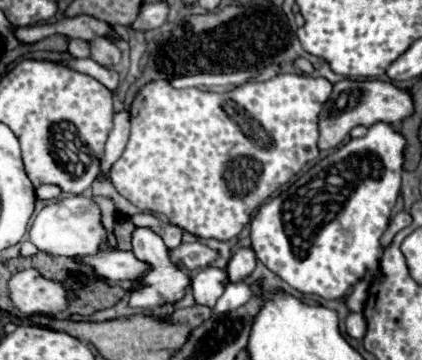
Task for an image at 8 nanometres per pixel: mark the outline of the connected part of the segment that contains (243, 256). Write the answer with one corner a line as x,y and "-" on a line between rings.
239,249
233,257
231,257
231,261
229,261
229,265
227,265
227,275
229,275
229,281
231,283
241,283
241,281
245,281
251,273
253,273
253,269
255,269
255,253
251,251
251,249

